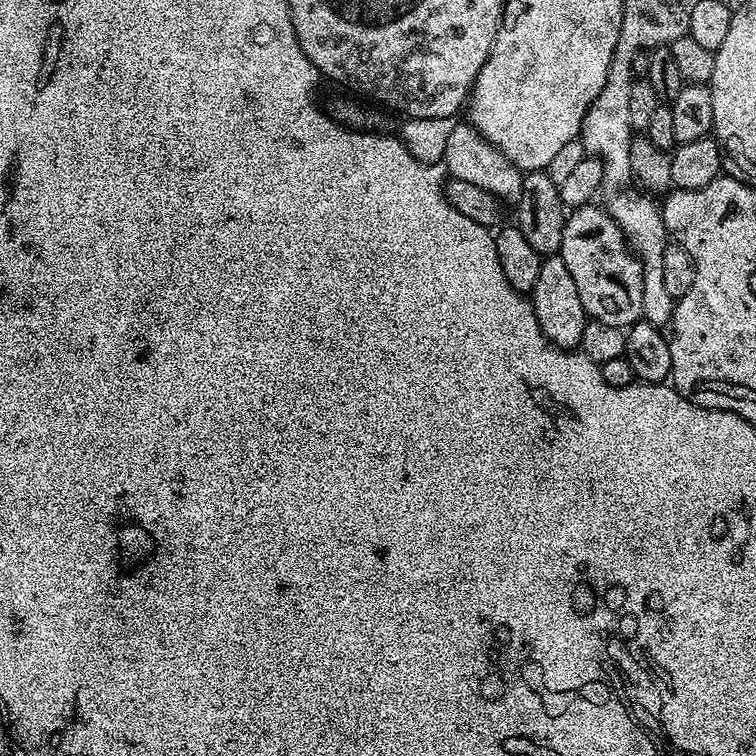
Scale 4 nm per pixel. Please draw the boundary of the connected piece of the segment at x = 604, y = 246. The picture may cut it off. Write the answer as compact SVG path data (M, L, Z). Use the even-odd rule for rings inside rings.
M590 203L567 213L558 255L566 262L566 270L570 270L578 285L578 298L582 298L585 317L602 322L602 326L627 330L644 314L644 265L628 247L624 231L616 225L612 215L603 207L596 207L595 203Z

